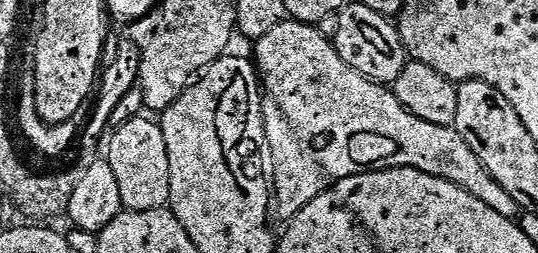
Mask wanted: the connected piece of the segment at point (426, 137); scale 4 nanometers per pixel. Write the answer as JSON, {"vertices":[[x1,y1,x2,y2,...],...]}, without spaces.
{"vertices":[[285,21,279,23,274,29,270,29,270,33,266,33,266,37,255,40,256,55,254,54,254,62,258,68,258,74,262,80,263,90,266,92,269,100,276,99,276,111,280,114,280,119,284,123,280,123,276,127,276,131,280,135,284,135,284,140,280,143,280,148,276,151,276,179,274,175,274,203,277,208,281,207,288,217,298,214,306,205,310,205,310,201,314,201,314,197,318,197,322,193,326,193,338,181,342,181,346,177,354,177,361,175,367,171,385,171,386,169,394,169,395,167,413,167,422,173,430,173,439,179,450,181,454,185,461,187,466,193,470,193,474,197,478,197,478,201,482,201,486,205,490,205,490,209,494,209,494,213,502,213,502,217,516,221,521,218,522,210,518,201,514,201,506,193,506,189,502,187,485,169,482,161,475,156,474,150,470,149,470,145,463,140,455,127,443,127,442,125,430,125,430,121,422,121,418,117,414,117,406,108,398,101,398,97,387,86,381,85,371,79,360,75,354,69,350,69,350,65,346,65,346,61,342,61,342,57,338,57,336,52,336,44,331,38,328,39,311,23,298,23,295,21]]}

